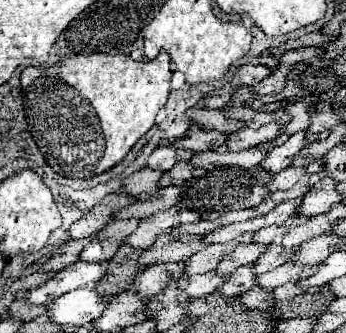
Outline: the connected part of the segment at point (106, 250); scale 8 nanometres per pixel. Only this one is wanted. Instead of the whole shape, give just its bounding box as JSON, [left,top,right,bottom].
[80,219,138,263]

